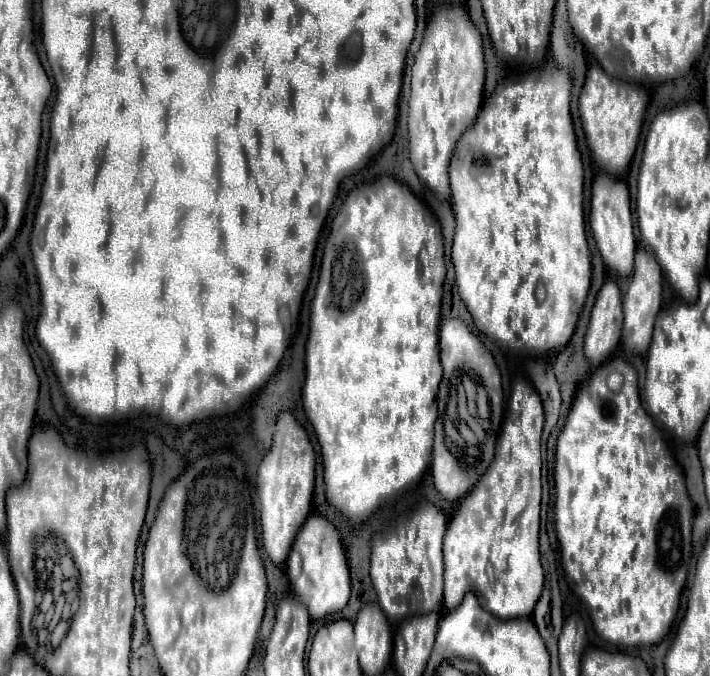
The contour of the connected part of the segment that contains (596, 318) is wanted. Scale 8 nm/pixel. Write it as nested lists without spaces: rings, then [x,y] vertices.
[[[607,280],[597,294],[585,336],[585,356],[589,358],[591,368],[605,362],[619,346],[623,326],[621,300],[621,288],[613,280]]]

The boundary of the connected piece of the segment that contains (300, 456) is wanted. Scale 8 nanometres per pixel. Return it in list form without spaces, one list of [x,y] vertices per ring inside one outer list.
[[[281,412],[273,428],[273,444],[265,454],[257,472],[257,494],[261,500],[261,530],[263,546],[269,558],[283,566],[291,550],[293,538],[311,512],[315,484],[315,452],[303,426],[291,412]]]

